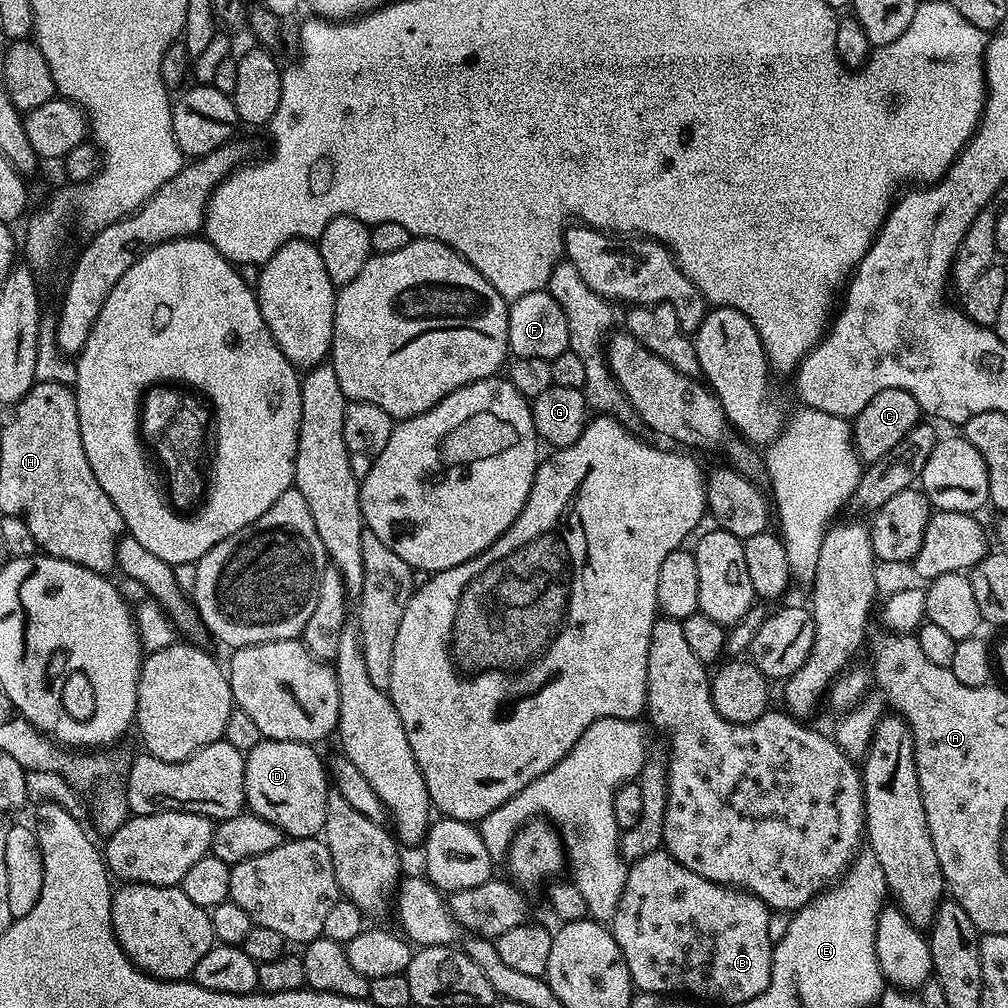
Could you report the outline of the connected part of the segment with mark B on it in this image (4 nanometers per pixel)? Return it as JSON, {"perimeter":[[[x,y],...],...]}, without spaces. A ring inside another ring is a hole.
{"perimeter":[[[661,850],[646,854],[646,858],[638,858],[631,861],[628,868],[628,877],[626,878],[626,890],[622,890],[622,898],[618,902],[618,910],[610,921],[610,931],[614,942],[618,942],[618,950],[622,950],[622,958],[630,970],[632,983],[640,992],[687,994],[697,1001],[699,1001],[698,999],[713,1000],[716,1004],[738,1006],[742,1002],[750,1002],[750,998],[758,998],[758,994],[762,994],[762,990],[766,990],[766,986],[770,982],[772,950],[774,947],[770,938],[770,918],[772,915],[773,913],[770,909],[754,894],[730,888],[727,884],[710,882],[706,878],[702,878],[702,874],[694,874],[694,870],[686,870],[686,866],[679,864],[667,850]]]}

